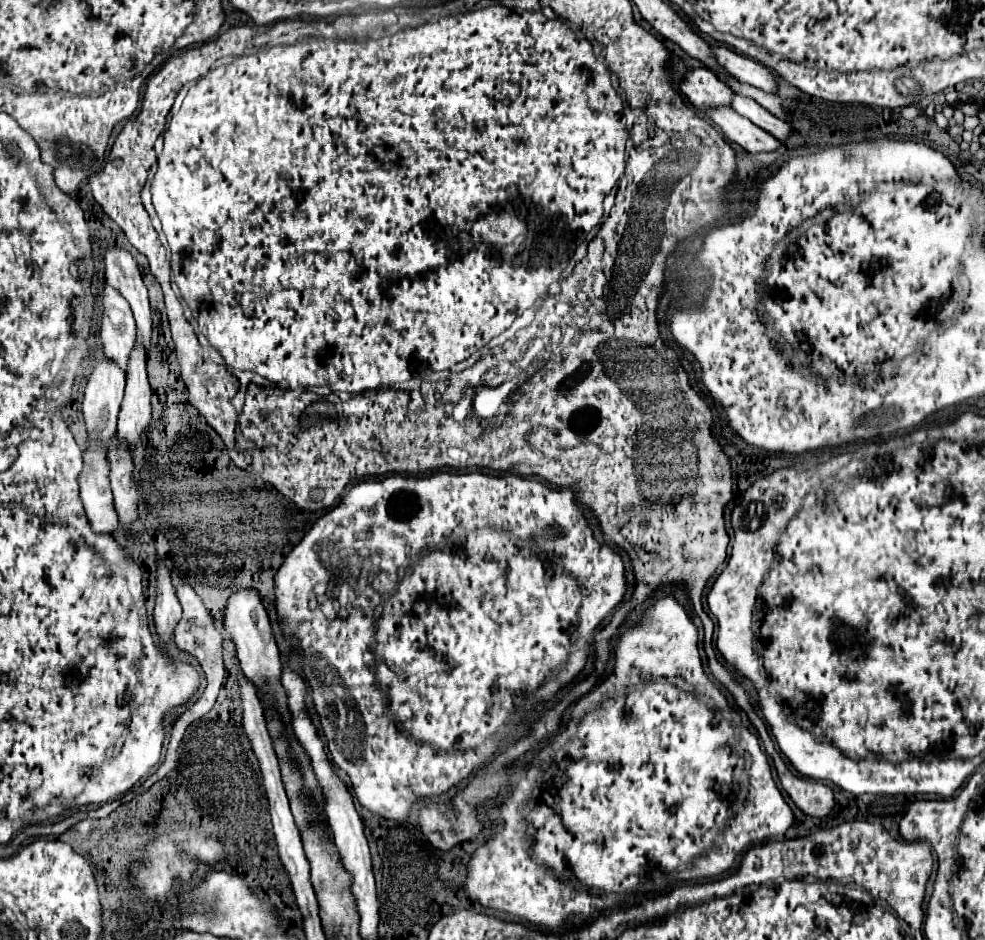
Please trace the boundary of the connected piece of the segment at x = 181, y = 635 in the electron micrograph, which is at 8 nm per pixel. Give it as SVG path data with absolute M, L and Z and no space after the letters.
M180 585L180 587L176 589L176 593L178 593L180 605L182 605L182 609L184 609L184 615L182 615L182 619L178 621L176 631L174 631L174 635L176 635L176 637L174 637L174 639L176 639L176 645L178 645L178 649L182 649L182 651L194 655L194 657L200 661L200 665L202 665L202 669L204 669L204 673L206 673L208 685L206 685L204 695L202 695L192 707L188 707L188 709L178 717L178 721L174 723L174 727L172 727L172 737L170 737L170 745L168 745L168 751L166 751L166 759L164 759L164 763L158 767L158 771L150 777L150 785L156 783L156 781L160 781L160 779L164 779L164 777L176 767L176 763L178 763L178 747L180 747L180 743L182 743L182 737L184 737L188 725L190 725L192 721L200 719L202 715L206 715L206 713L214 707L216 697L218 697L218 691L220 691L222 681L224 681L224 675L226 675L226 673L224 673L224 663L222 663L222 635L216 631L212 615L206 611L206 607L202 605L200 597L194 593L194 589L192 589L190 585Z

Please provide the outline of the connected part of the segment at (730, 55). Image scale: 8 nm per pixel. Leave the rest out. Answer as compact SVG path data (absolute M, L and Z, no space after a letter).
M712 45L712 55L714 55L716 63L720 67L724 67L740 83L748 83L748 85L758 87L766 93L776 91L776 83L774 83L772 73L764 65L756 63L754 59L744 57L740 53L734 53L732 49L728 49L724 45Z

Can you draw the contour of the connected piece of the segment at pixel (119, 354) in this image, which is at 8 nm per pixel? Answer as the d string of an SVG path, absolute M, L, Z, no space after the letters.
M106 283L102 291L100 341L106 357L116 361L124 371L134 339L136 339L136 325L130 305L112 285Z

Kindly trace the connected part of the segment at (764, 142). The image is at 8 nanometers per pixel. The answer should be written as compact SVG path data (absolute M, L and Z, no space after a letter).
M706 107L702 113L712 119L722 133L728 137L728 141L740 145L742 149L750 153L760 153L760 151L774 151L780 143L776 137L766 133L764 129L756 127L750 119L738 115L730 107Z

